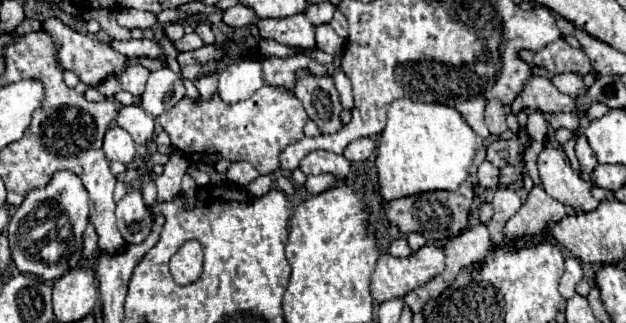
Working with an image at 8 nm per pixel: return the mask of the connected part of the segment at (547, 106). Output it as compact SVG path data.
M531 76L523 86L523 92L511 104L513 114L519 110L539 110L543 114L557 114L557 112L575 112L575 98L561 94L547 78Z

